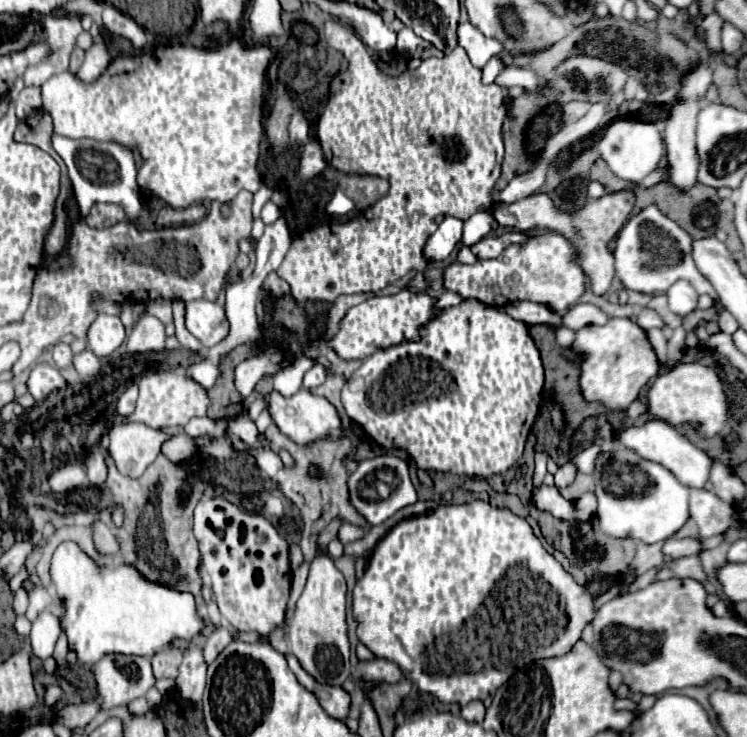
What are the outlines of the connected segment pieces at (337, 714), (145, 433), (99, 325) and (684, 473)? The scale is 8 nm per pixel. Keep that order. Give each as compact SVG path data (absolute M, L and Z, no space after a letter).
M286 654L286 658L288 658L288 666L290 666L290 670L296 674L298 682L318 698L320 706L322 706L330 716L334 716L334 718L338 718L338 720L346 720L346 718L348 718L348 712L350 712L350 700L352 700L350 694L344 692L344 688L340 688L340 686L324 686L324 684L318 684L318 682L298 664L298 660L296 660L294 654Z
M142 422L120 424L110 430L110 454L122 474L138 478L160 456L166 440L170 434Z
M98 314L98 318L92 322L88 330L88 346L90 350L102 358L110 356L118 346L126 340L126 330L120 318L108 316L108 314Z
M648 420L642 426L628 426L620 432L618 436L620 444L624 444L626 448L634 450L636 454L640 454L642 458L662 464L664 468L668 468L684 486L688 488L704 488L704 482L708 480L710 474L710 458L696 448L688 438L684 438L680 432L676 432L676 428L664 420Z

